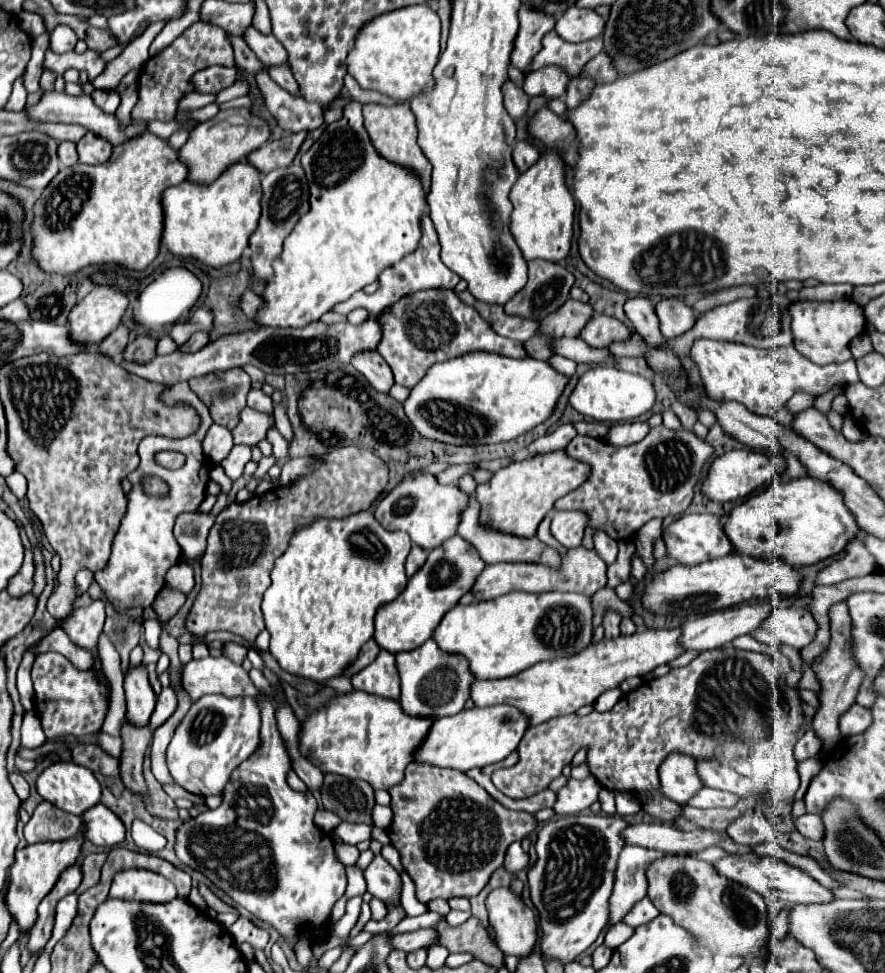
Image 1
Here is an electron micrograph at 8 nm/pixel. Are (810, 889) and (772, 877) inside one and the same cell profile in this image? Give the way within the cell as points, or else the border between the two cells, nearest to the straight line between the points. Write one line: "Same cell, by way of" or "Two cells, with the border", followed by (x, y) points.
Same cell, by way of (780, 874)

